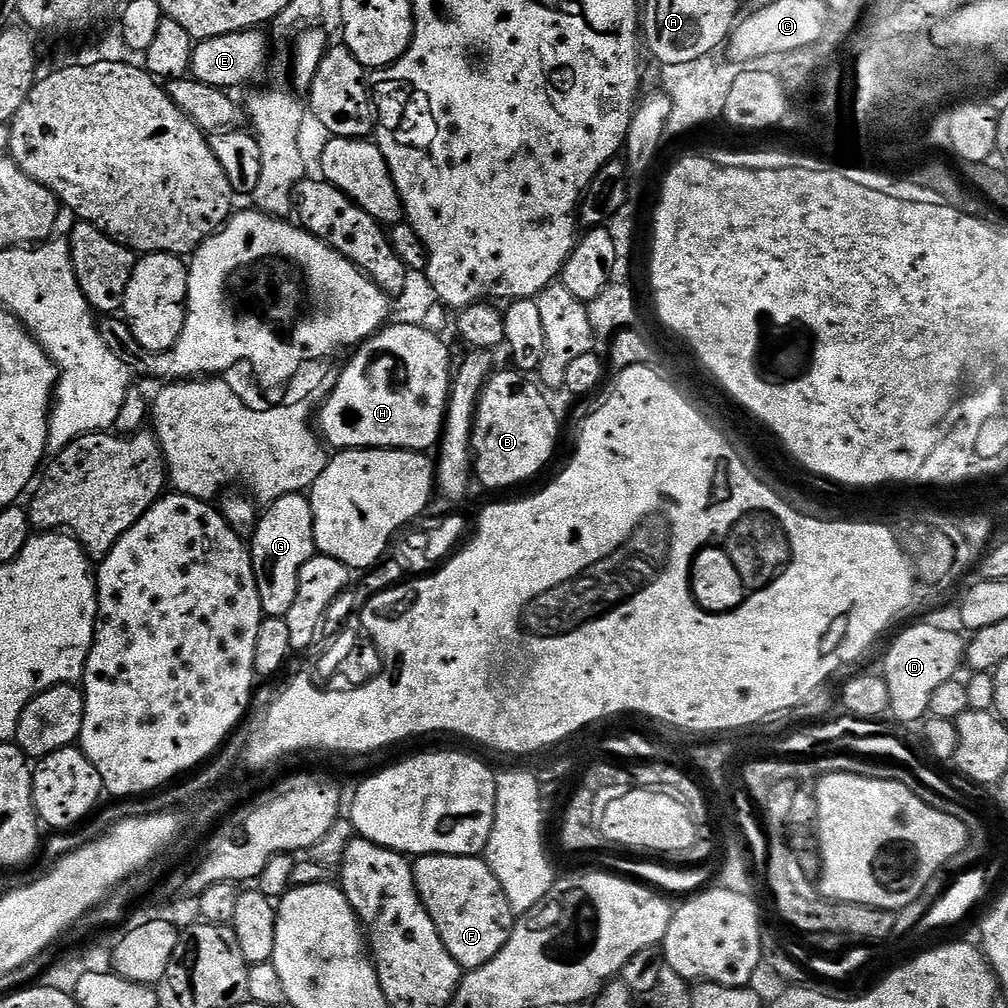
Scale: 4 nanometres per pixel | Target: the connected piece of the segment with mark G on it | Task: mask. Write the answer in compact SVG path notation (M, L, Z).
M295 492L272 501L263 511L255 521L256 533L250 539L252 569L265 617L283 618L290 606L294 606L294 594L298 594L298 574L302 566L306 566L308 559L317 555L312 502L307 495Z

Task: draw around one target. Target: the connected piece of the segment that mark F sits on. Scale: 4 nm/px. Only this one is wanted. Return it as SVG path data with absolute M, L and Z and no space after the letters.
M417 856L412 864L412 873L424 908L430 914L446 950L450 950L454 962L458 962L461 969L482 967L500 953L502 946L506 946L512 933L514 913L487 859L480 856Z

